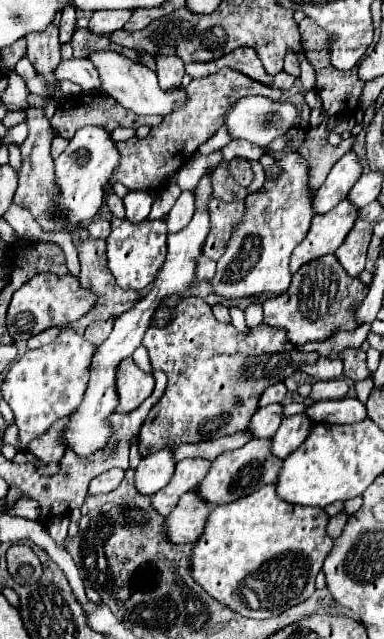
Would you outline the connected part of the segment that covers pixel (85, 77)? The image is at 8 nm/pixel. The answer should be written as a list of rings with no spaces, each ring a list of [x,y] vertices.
[[[64,59],[60,61],[60,65],[54,69],[54,77],[56,81],[68,79],[74,81],[78,85],[82,85],[84,93],[96,93],[100,91],[100,81],[98,81],[98,73],[94,69],[94,65],[88,59]]]

